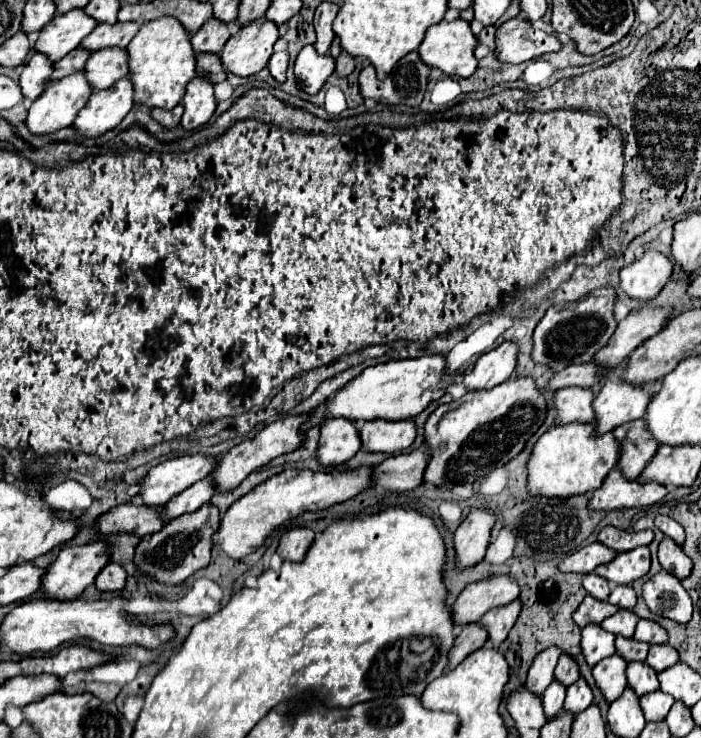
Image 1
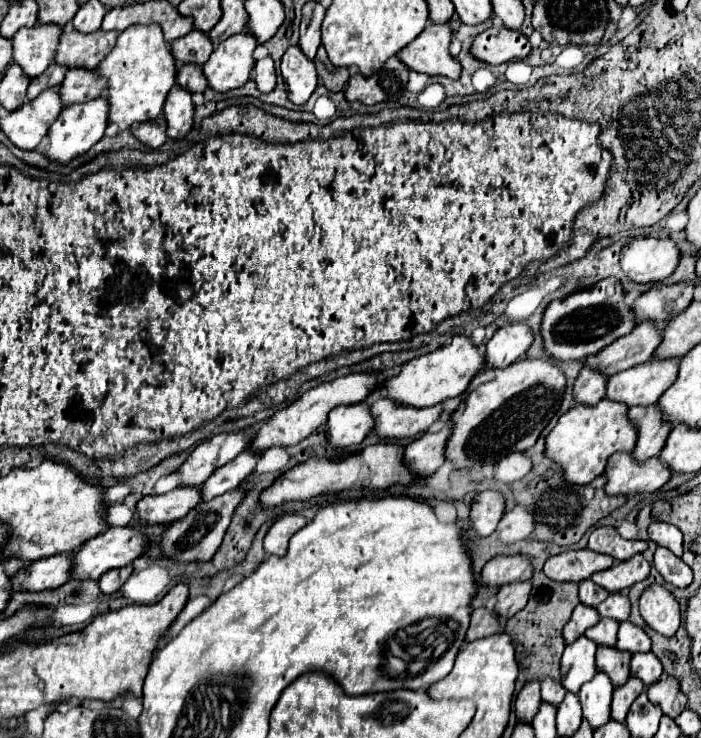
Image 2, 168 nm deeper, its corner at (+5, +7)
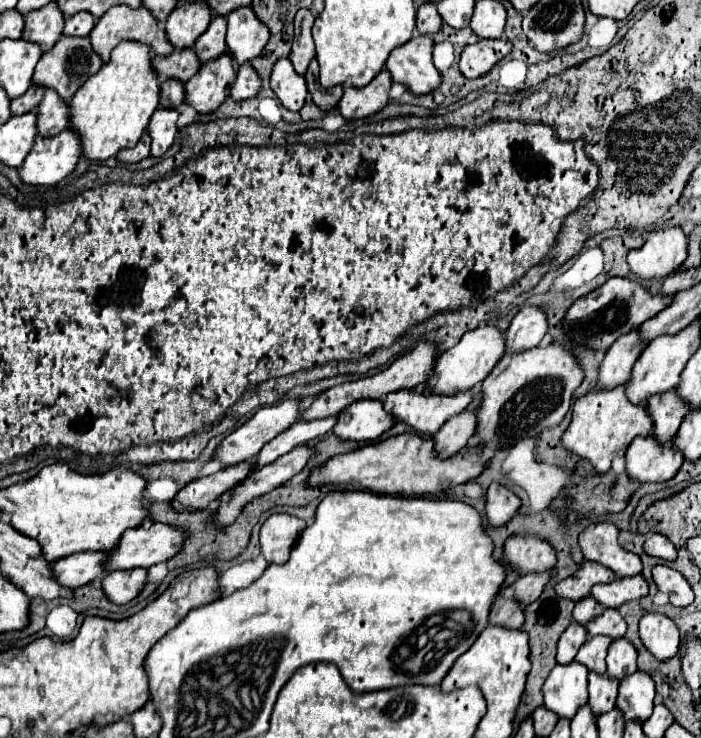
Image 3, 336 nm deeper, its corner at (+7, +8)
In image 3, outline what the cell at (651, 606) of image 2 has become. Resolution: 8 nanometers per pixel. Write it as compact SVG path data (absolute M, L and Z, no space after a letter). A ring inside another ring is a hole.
M648 613L640 619L640 639L658 661L668 661L678 653L678 629L668 617L660 613Z

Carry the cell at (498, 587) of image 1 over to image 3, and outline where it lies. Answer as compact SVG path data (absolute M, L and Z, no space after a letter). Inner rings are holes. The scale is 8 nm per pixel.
M514 535L504 545L506 563L520 569L522 573L548 571L556 565L556 551L540 537Z

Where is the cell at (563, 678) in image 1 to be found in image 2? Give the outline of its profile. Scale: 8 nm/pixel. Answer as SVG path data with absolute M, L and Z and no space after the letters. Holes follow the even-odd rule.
M544 678L542 680L542 700L544 702L550 702L554 706L558 706L564 698L566 690L562 688L562 682L560 680L554 680L554 678Z

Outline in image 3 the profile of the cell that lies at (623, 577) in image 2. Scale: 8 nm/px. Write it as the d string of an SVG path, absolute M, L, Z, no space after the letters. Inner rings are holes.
M642 575L616 579L608 585L596 585L592 589L592 597L602 607L616 607L620 609L624 603L630 603L634 599L644 599L648 595L648 583Z

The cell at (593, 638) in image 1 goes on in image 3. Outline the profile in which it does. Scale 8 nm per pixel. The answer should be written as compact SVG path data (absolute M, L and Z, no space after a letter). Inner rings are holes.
M580 663L556 665L544 687L544 707L556 713L558 719L572 721L576 711L588 701L588 669Z

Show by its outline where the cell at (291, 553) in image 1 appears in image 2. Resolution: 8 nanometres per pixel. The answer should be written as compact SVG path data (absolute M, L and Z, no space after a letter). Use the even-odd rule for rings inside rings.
M286 514L280 520L276 520L272 524L272 528L268 530L266 538L264 538L264 548L270 554L276 556L284 556L288 552L288 542L290 538L306 524L306 518L300 514Z

